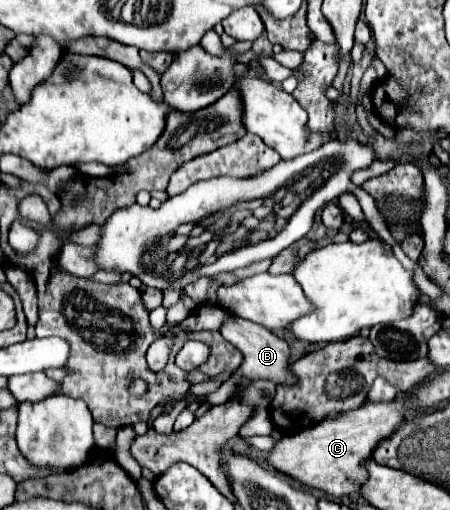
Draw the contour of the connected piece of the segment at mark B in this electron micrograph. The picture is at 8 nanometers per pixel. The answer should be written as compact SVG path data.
M228 314L228 318L224 320L224 324L220 326L220 334L230 340L242 354L244 354L244 362L242 366L236 370L229 380L223 383L215 392L205 396L212 405L219 405L226 402L232 394L233 390L238 386L238 380L241 378L264 378L264 380L272 380L276 384L294 384L294 376L288 372L288 344L286 340L282 340L280 336L276 336L274 332L266 330L264 326L258 326L254 322L248 322L244 318L238 318L234 314Z

